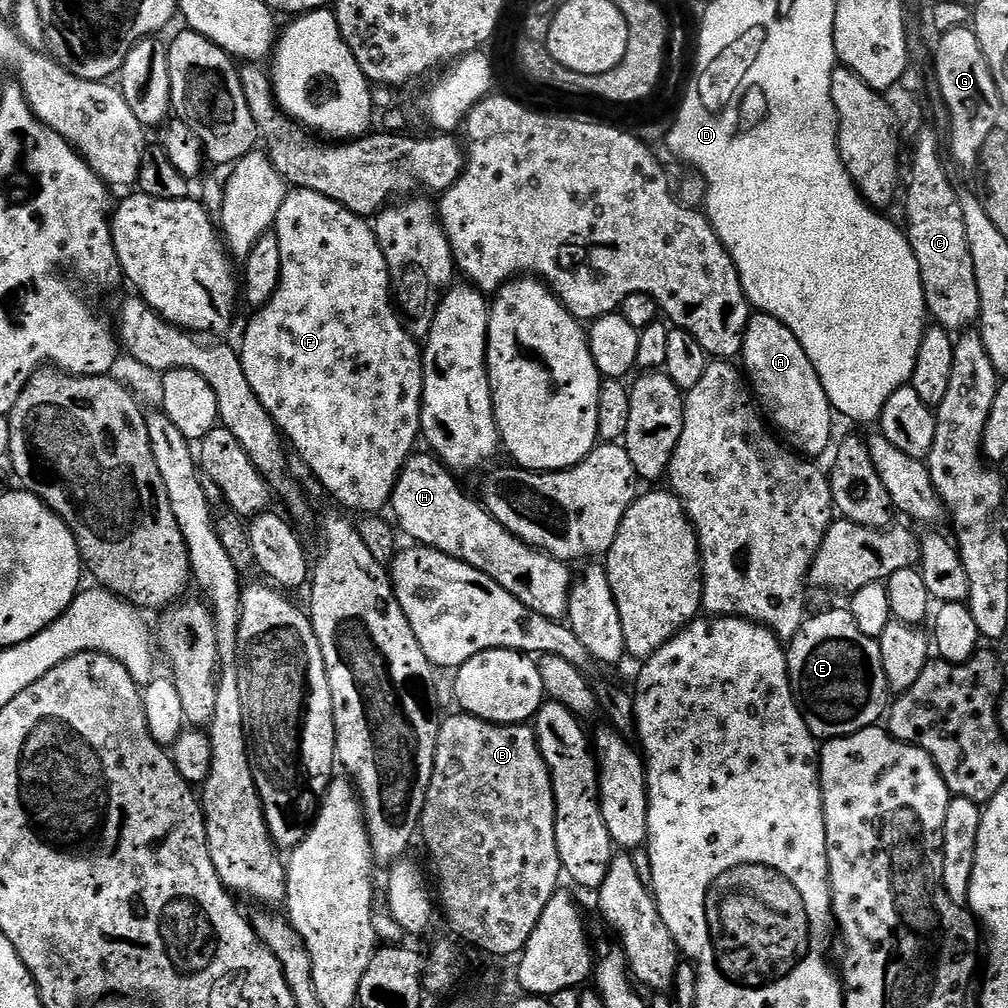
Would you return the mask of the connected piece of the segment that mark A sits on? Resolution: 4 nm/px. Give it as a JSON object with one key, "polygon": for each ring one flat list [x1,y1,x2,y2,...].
{"polygon":[[764,312,749,315,744,331,743,360,742,368,751,391,774,428,776,423,775,431,805,458,817,458,828,447,829,451,834,444,834,409,810,358,806,358,806,350,802,350,790,329,778,318]]}

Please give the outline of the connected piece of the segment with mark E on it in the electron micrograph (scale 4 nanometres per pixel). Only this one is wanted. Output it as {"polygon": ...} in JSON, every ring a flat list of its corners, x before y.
{"polygon":[[836,608,833,612,809,615,798,634,787,645,786,651,792,693,813,736,821,741,833,740,881,723,890,704,890,689,886,682,886,670,882,670,880,641,858,630,858,622,854,622,851,611,844,609,843,612,842,609]]}

